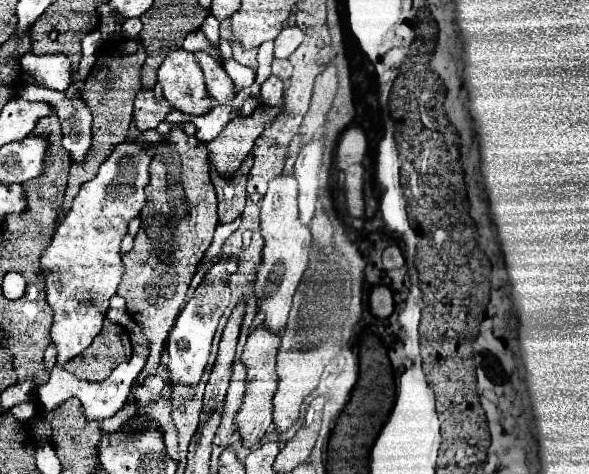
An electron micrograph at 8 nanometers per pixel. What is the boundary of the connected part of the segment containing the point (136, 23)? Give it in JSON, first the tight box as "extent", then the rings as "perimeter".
{"extent":[123,18,141,38],"perimeter":[[[127,18],[123,22],[123,36],[125,38],[135,38],[141,30],[141,20],[139,18]]]}

